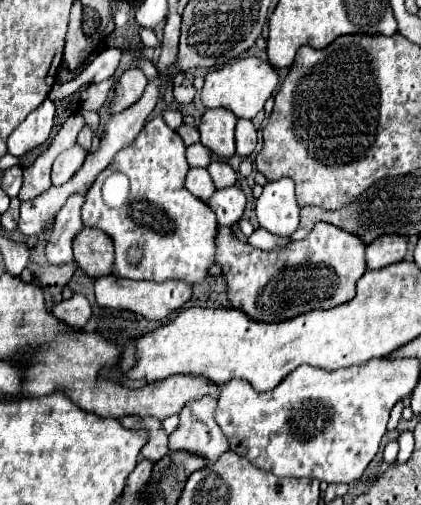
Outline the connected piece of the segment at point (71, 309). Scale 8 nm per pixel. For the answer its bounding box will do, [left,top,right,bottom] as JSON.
[51,293,91,329]

